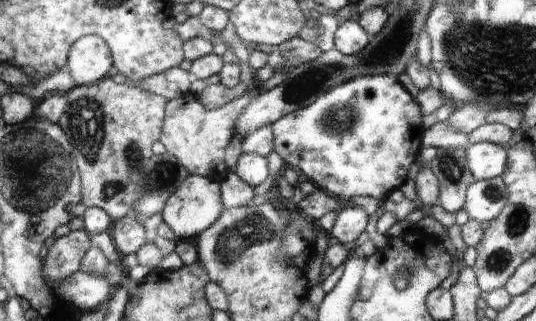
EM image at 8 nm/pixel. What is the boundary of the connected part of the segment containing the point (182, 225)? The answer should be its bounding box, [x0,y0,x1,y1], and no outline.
[161,174,224,240]

